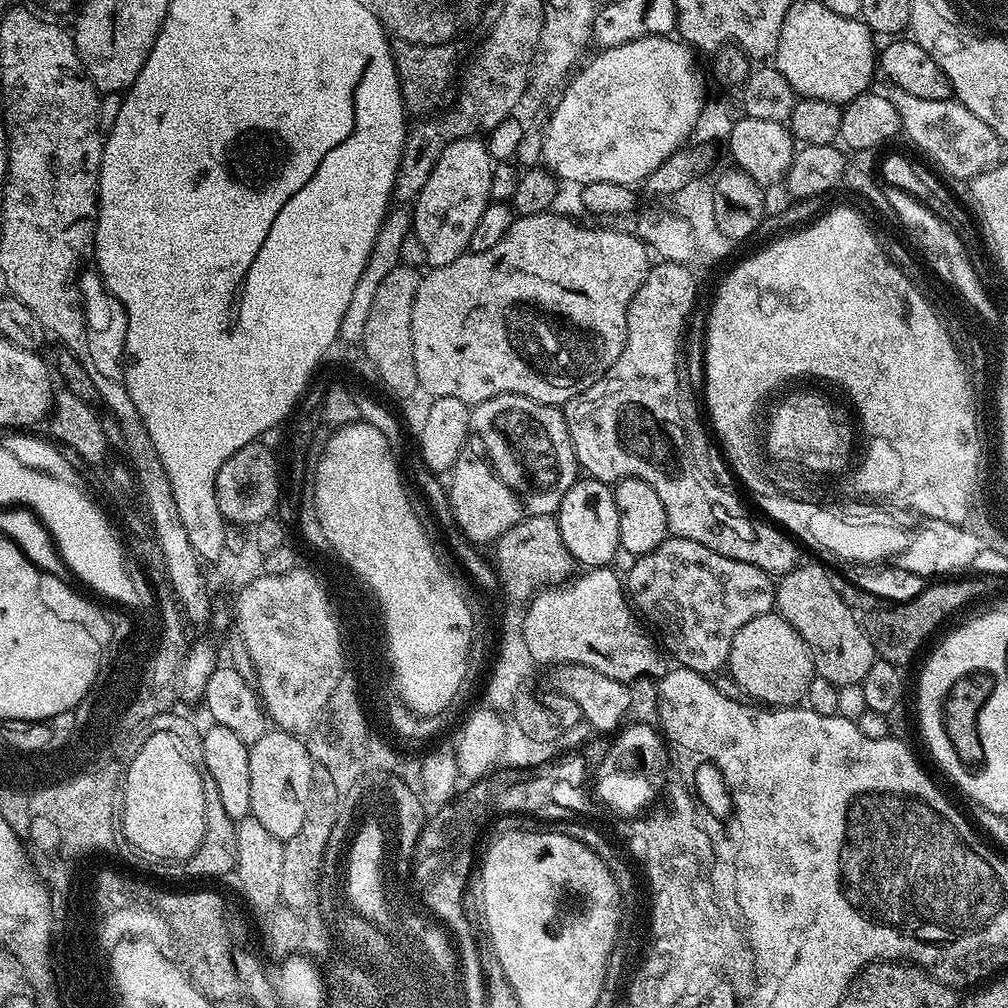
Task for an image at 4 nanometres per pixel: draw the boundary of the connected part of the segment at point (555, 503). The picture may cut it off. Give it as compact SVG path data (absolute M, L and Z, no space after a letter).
M495 396L483 400L471 409L471 431L480 435L484 443L483 455L502 482L510 486L520 497L523 507L533 516L551 516L560 507L566 490L578 479L578 465L568 424L559 407L539 404L525 396Z

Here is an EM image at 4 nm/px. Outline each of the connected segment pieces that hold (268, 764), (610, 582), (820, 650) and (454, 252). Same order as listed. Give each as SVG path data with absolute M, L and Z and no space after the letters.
M269 730L250 745L250 806L251 815L281 840L293 837L305 822L301 819L304 799L309 798L308 760L304 750L283 730Z
M611 567L589 568L571 578L551 586L545 586L527 601L528 613L522 624L526 648L539 665L563 666L580 664L590 666L595 672L620 683L632 684L638 678L659 679L668 670L657 641L644 630L645 625L629 602L625 585L612 573Z
M797 563L790 572L779 577L776 584L775 611L806 642L806 646L812 655L812 667L815 675L826 678L826 682L834 682L838 687L850 686L851 684L863 684L866 674L870 674L870 666L878 659L874 646L870 642L868 633L859 615L855 616L853 605L848 604L834 590L830 582L829 569L826 570L820 564Z
M471 138L450 142L432 165L426 184L418 191L416 208L412 212L414 234L418 242L422 242L422 250L426 250L431 267L446 266L468 251L474 225L478 218L482 218L482 210L486 210L490 202L490 174L494 157L482 141Z

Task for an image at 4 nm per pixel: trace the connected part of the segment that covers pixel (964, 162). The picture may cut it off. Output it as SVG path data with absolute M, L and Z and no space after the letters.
M892 86L886 95L900 115L900 126L903 135L909 136L942 171L956 180L970 182L987 168L993 168L1002 159L1002 145L982 118L970 114L966 106L955 98L935 100L934 98L918 98L914 94L906 94L906 90Z

